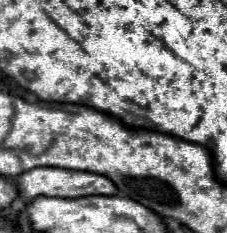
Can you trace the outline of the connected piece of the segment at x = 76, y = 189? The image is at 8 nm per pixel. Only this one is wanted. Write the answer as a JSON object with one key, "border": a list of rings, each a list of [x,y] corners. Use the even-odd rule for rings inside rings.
{"border":[[[33,168],[17,178],[19,198],[31,202],[35,196],[59,196],[59,198],[81,198],[91,194],[113,196],[117,186],[101,174],[77,172],[65,168]]]}

